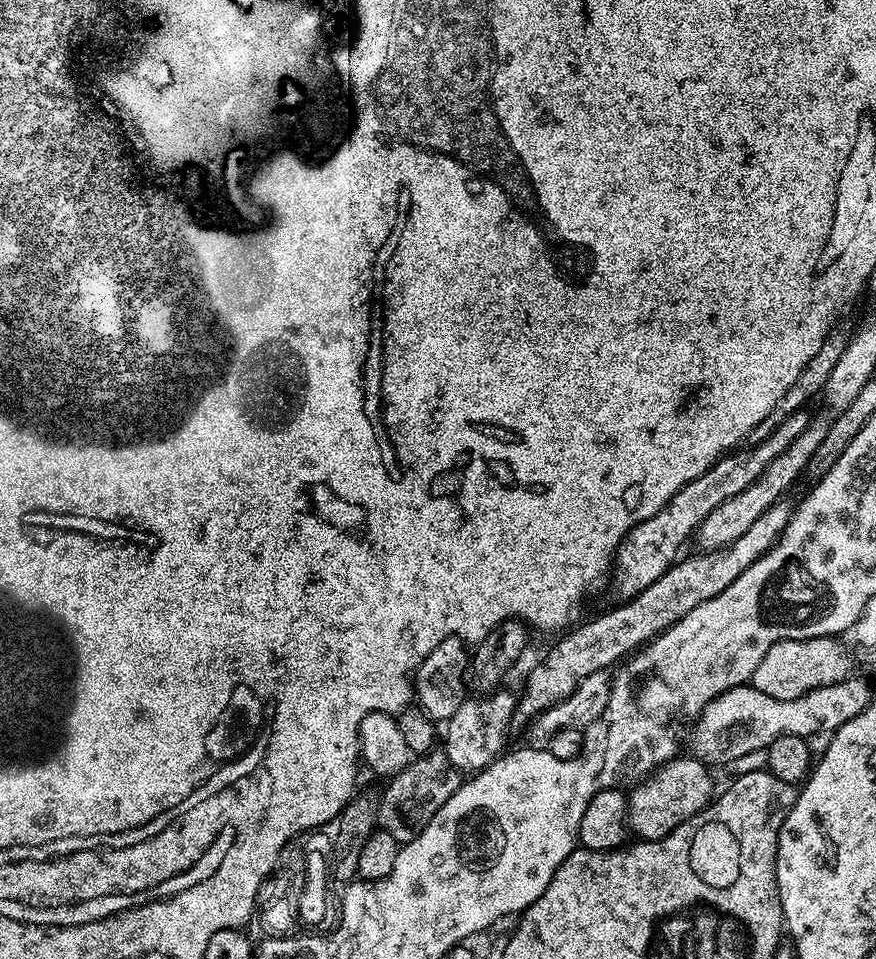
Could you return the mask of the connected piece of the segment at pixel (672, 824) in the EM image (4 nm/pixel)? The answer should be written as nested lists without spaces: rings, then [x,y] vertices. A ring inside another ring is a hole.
[[[680,754],[660,765],[633,792],[627,793],[627,825],[641,840],[661,840],[675,828],[682,826],[694,814],[704,811],[714,799],[712,776],[709,765],[697,760],[691,754]]]

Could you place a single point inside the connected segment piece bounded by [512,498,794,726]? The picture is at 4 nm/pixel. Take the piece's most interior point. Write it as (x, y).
(615, 635)

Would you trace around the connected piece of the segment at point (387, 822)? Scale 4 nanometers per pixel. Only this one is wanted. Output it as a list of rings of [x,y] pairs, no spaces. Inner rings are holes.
[[[433,750],[417,755],[408,767],[391,777],[378,796],[376,819],[379,827],[389,832],[397,842],[407,842],[423,830],[426,822],[442,810],[446,798],[454,794],[462,783],[462,773],[453,766],[443,750]]]

